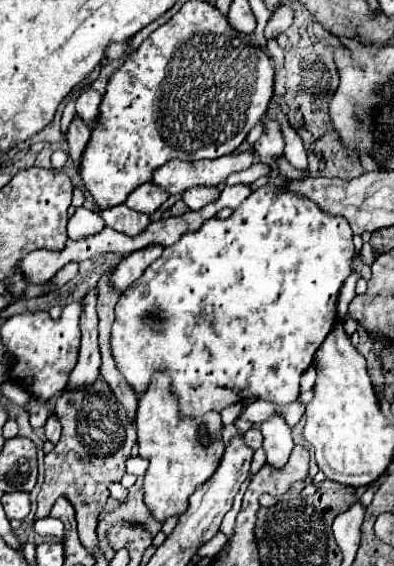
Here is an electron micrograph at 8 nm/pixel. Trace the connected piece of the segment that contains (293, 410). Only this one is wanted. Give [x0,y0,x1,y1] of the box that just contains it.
[282,401,304,427]

